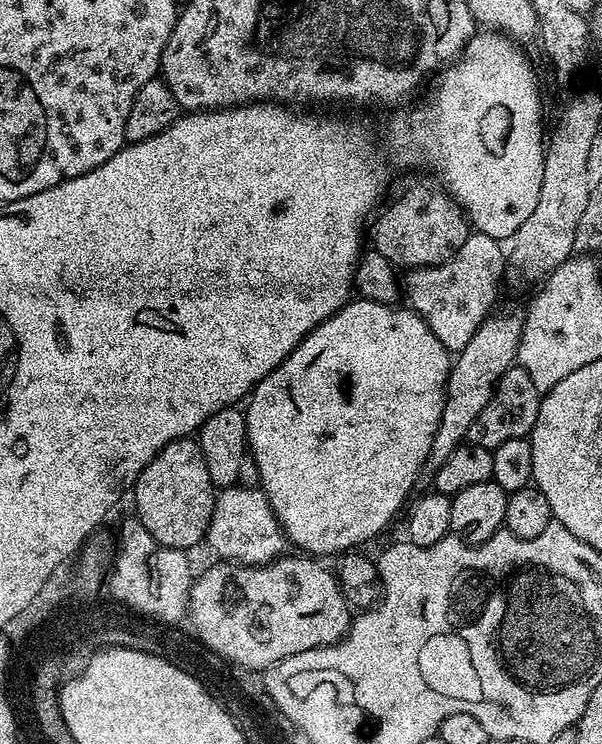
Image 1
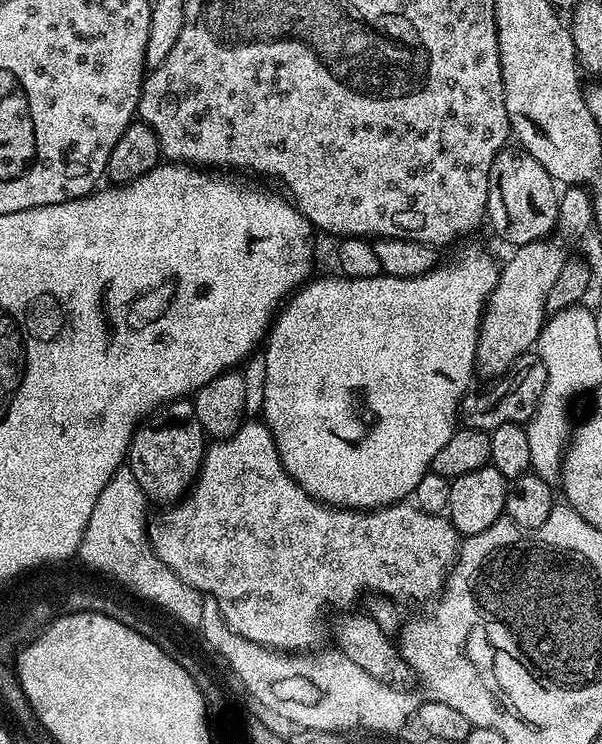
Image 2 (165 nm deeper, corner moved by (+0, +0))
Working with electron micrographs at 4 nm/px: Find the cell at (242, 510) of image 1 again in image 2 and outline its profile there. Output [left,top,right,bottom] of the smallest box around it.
[148,419,462,654]

